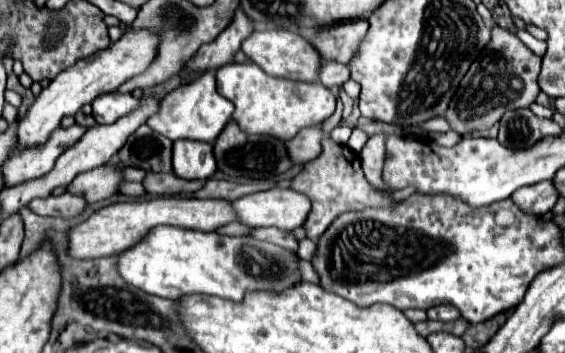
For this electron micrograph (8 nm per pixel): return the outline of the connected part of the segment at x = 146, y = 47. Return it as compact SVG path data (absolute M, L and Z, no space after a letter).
M131 28L109 48L97 50L91 58L81 58L75 66L59 72L57 78L53 78L51 84L47 88L43 88L43 92L37 96L37 100L29 108L27 116L23 120L19 120L17 148L43 144L49 138L49 134L61 124L61 118L65 114L69 114L69 116L77 114L83 104L93 102L99 94L115 92L123 82L131 80L133 76L143 74L151 66L151 62L155 62L157 48L159 48L159 32L153 32L147 28L141 28L141 30Z

